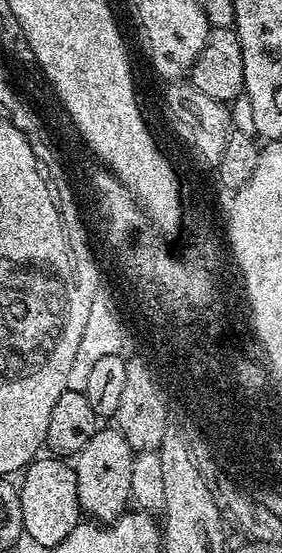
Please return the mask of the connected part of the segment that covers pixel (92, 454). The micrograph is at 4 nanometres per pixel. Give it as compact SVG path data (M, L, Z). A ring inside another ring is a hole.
M118 428L96 429L93 440L89 440L89 444L85 444L85 448L81 448L81 452L74 455L73 465L77 476L77 496L79 497L80 511L88 519L98 520L103 524L114 522L115 519L121 517L131 502L131 477L133 476L133 451L122 432Z

